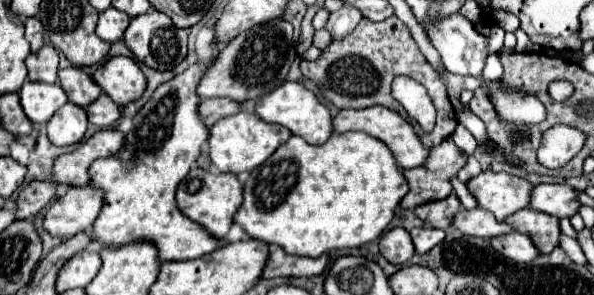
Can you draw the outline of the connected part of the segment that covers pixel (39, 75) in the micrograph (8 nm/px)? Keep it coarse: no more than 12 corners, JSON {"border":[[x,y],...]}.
{"border":[[46,44],[26,58],[28,80],[58,82],[58,52]]}

